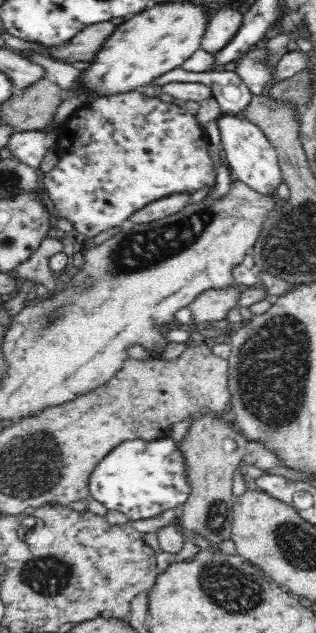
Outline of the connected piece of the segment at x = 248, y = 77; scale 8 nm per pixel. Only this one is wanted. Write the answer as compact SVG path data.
M262 43L252 47L241 57L237 57L236 70L237 74L245 82L250 92L260 95L266 88L267 84L272 82L274 73L265 66L265 56L268 55Z

